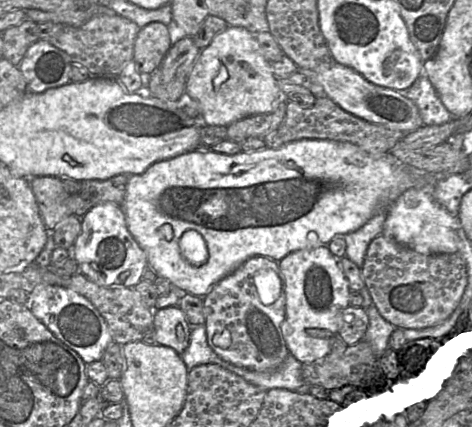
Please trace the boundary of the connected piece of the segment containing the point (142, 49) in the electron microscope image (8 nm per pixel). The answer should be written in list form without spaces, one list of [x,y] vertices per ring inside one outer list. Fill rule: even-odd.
[[[160,22],[149,23],[140,29],[135,39],[133,60],[142,75],[151,75],[160,66],[170,47],[182,37],[181,34],[174,35],[173,30]]]

